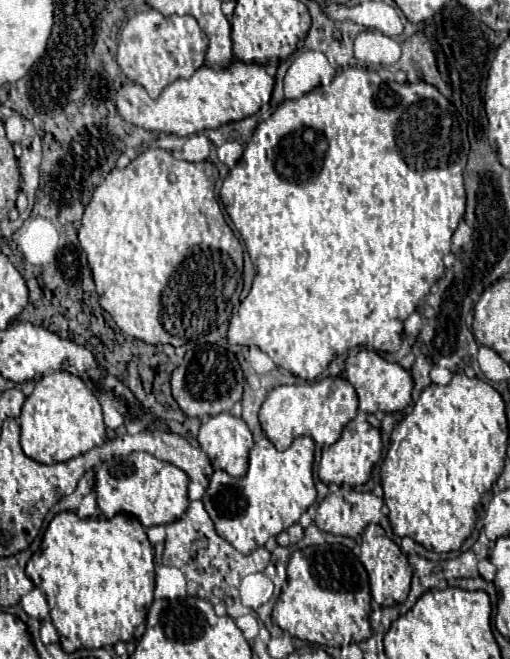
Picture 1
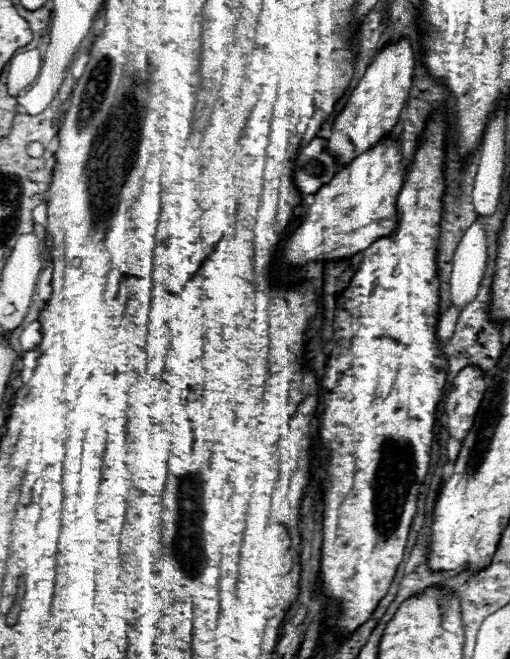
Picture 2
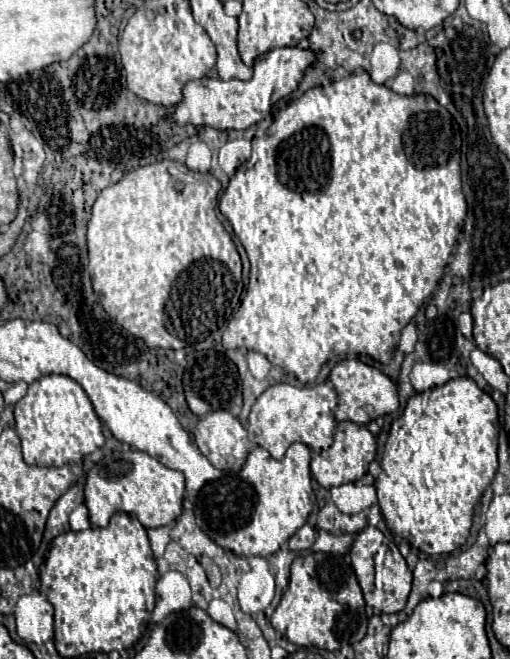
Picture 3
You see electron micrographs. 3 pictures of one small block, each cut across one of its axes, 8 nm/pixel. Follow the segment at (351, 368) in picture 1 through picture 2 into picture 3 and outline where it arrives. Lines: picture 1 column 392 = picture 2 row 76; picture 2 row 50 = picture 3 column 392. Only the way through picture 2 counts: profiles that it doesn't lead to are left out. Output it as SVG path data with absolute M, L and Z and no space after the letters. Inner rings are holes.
M342 360L330 372L330 382L338 392L338 406L336 406L336 420L350 420L356 424L368 424L378 416L392 414L398 410L398 386L392 378L380 372L374 366L368 366L360 360Z

